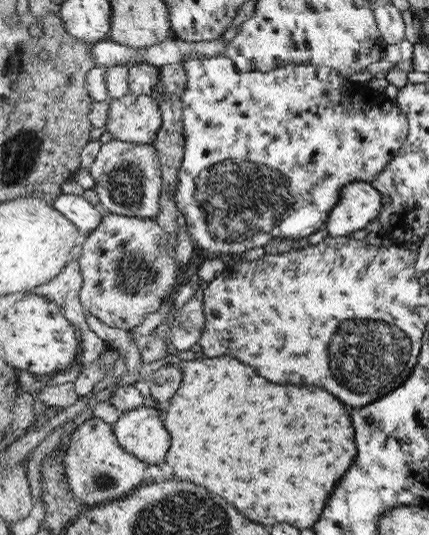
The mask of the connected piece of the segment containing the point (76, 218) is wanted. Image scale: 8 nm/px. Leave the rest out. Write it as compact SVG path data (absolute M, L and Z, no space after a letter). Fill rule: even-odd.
M62 193L55 200L55 208L60 209L84 234L93 233L104 220L107 211L101 206L94 206L84 195Z

